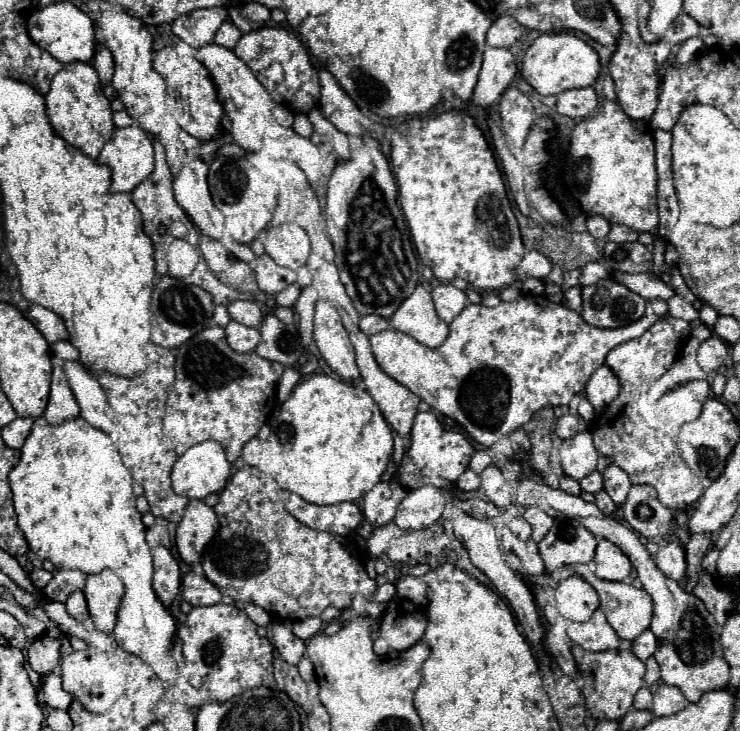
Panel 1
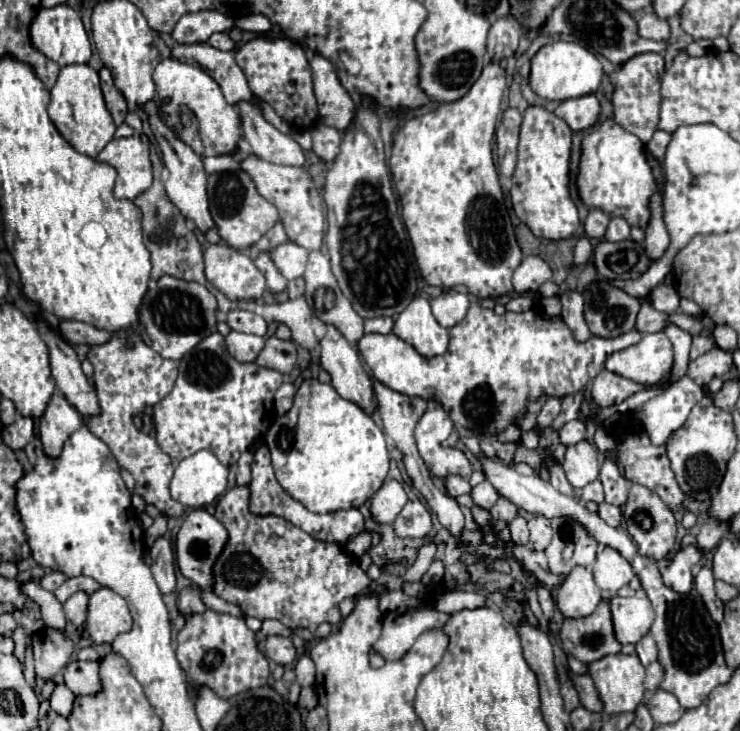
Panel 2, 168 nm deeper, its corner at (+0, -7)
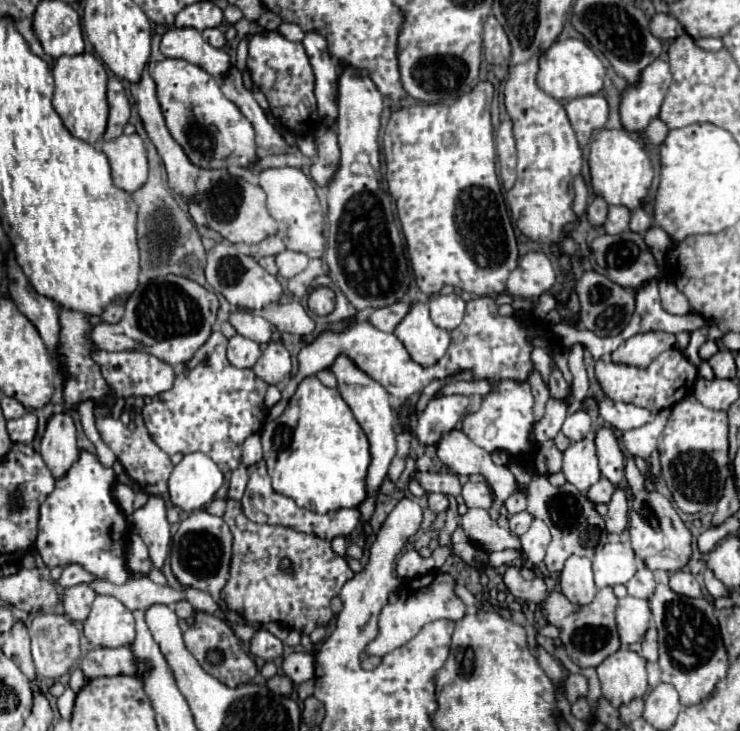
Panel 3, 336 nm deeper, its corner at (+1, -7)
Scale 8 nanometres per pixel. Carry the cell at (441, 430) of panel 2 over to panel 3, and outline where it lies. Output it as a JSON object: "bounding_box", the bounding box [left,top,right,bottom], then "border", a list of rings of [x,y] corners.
{"bounding_box":[413,395,469,447],"border":[[[449,395],[431,399],[431,403],[421,411],[415,421],[413,433],[419,443],[425,447],[427,443],[437,443],[447,431],[453,431],[457,423],[463,419],[469,399],[463,395]]]}

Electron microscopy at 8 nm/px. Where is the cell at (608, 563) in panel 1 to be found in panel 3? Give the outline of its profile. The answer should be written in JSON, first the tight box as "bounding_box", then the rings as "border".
{"bounding_box":[593,543,635,587],"border":[[[607,543],[593,557],[593,573],[597,587],[615,587],[627,583],[635,575],[635,555],[623,543]]]}

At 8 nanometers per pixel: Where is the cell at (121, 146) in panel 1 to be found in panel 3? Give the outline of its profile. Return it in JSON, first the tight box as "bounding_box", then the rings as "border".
{"bounding_box":[101,133,147,193],"border":[[[137,133],[119,135],[117,139],[105,141],[101,151],[107,155],[113,171],[115,187],[135,193],[147,181],[147,151]]]}

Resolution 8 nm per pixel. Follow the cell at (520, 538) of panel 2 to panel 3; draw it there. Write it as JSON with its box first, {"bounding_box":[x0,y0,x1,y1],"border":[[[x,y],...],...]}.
{"bounding_box":[509,511,533,537],"border":[[[527,511],[515,513],[515,515],[511,515],[511,517],[509,517],[509,529],[511,529],[511,533],[515,533],[515,535],[519,535],[519,537],[521,537],[521,535],[529,529],[531,521],[533,521],[533,517],[531,517]]]}

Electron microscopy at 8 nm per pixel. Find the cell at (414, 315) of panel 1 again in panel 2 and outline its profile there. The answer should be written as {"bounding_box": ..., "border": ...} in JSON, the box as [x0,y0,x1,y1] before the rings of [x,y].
{"bounding_box":[392,297,448,357],"border":[[[426,297],[412,299],[398,315],[392,333],[412,345],[422,357],[436,357],[448,349],[448,329],[438,325]]]}

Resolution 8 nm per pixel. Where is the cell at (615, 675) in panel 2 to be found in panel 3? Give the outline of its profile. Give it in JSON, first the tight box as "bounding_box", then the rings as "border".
{"bounding_box":[597,649,647,707],"border":[[[619,649],[617,653],[609,655],[597,667],[603,697],[613,707],[621,707],[633,699],[641,699],[647,691],[645,665],[647,661],[629,649]]]}

